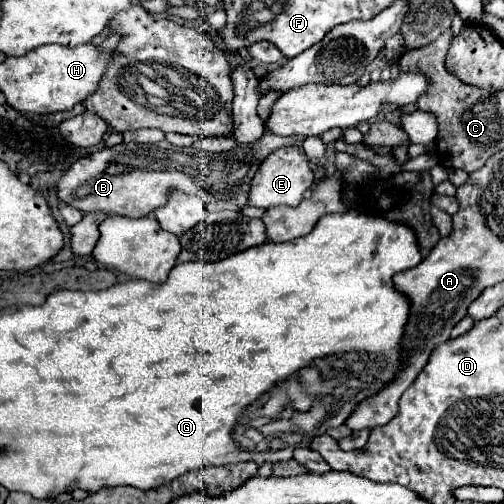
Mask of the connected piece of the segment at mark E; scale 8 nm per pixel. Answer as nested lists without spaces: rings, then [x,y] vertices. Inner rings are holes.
[[[281,148],[273,154],[269,154],[263,164],[259,166],[257,174],[253,176],[251,190],[249,190],[249,206],[255,208],[271,208],[271,206],[297,206],[303,200],[303,192],[311,188],[313,184],[313,170],[309,166],[309,160],[299,154],[297,148]]]

